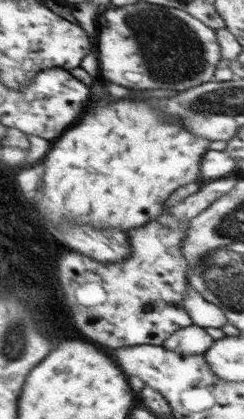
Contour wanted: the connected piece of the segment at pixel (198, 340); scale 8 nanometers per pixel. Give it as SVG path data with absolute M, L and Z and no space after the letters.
M192 324L174 331L162 346L179 354L200 355L208 352L214 343L212 336L203 327Z

